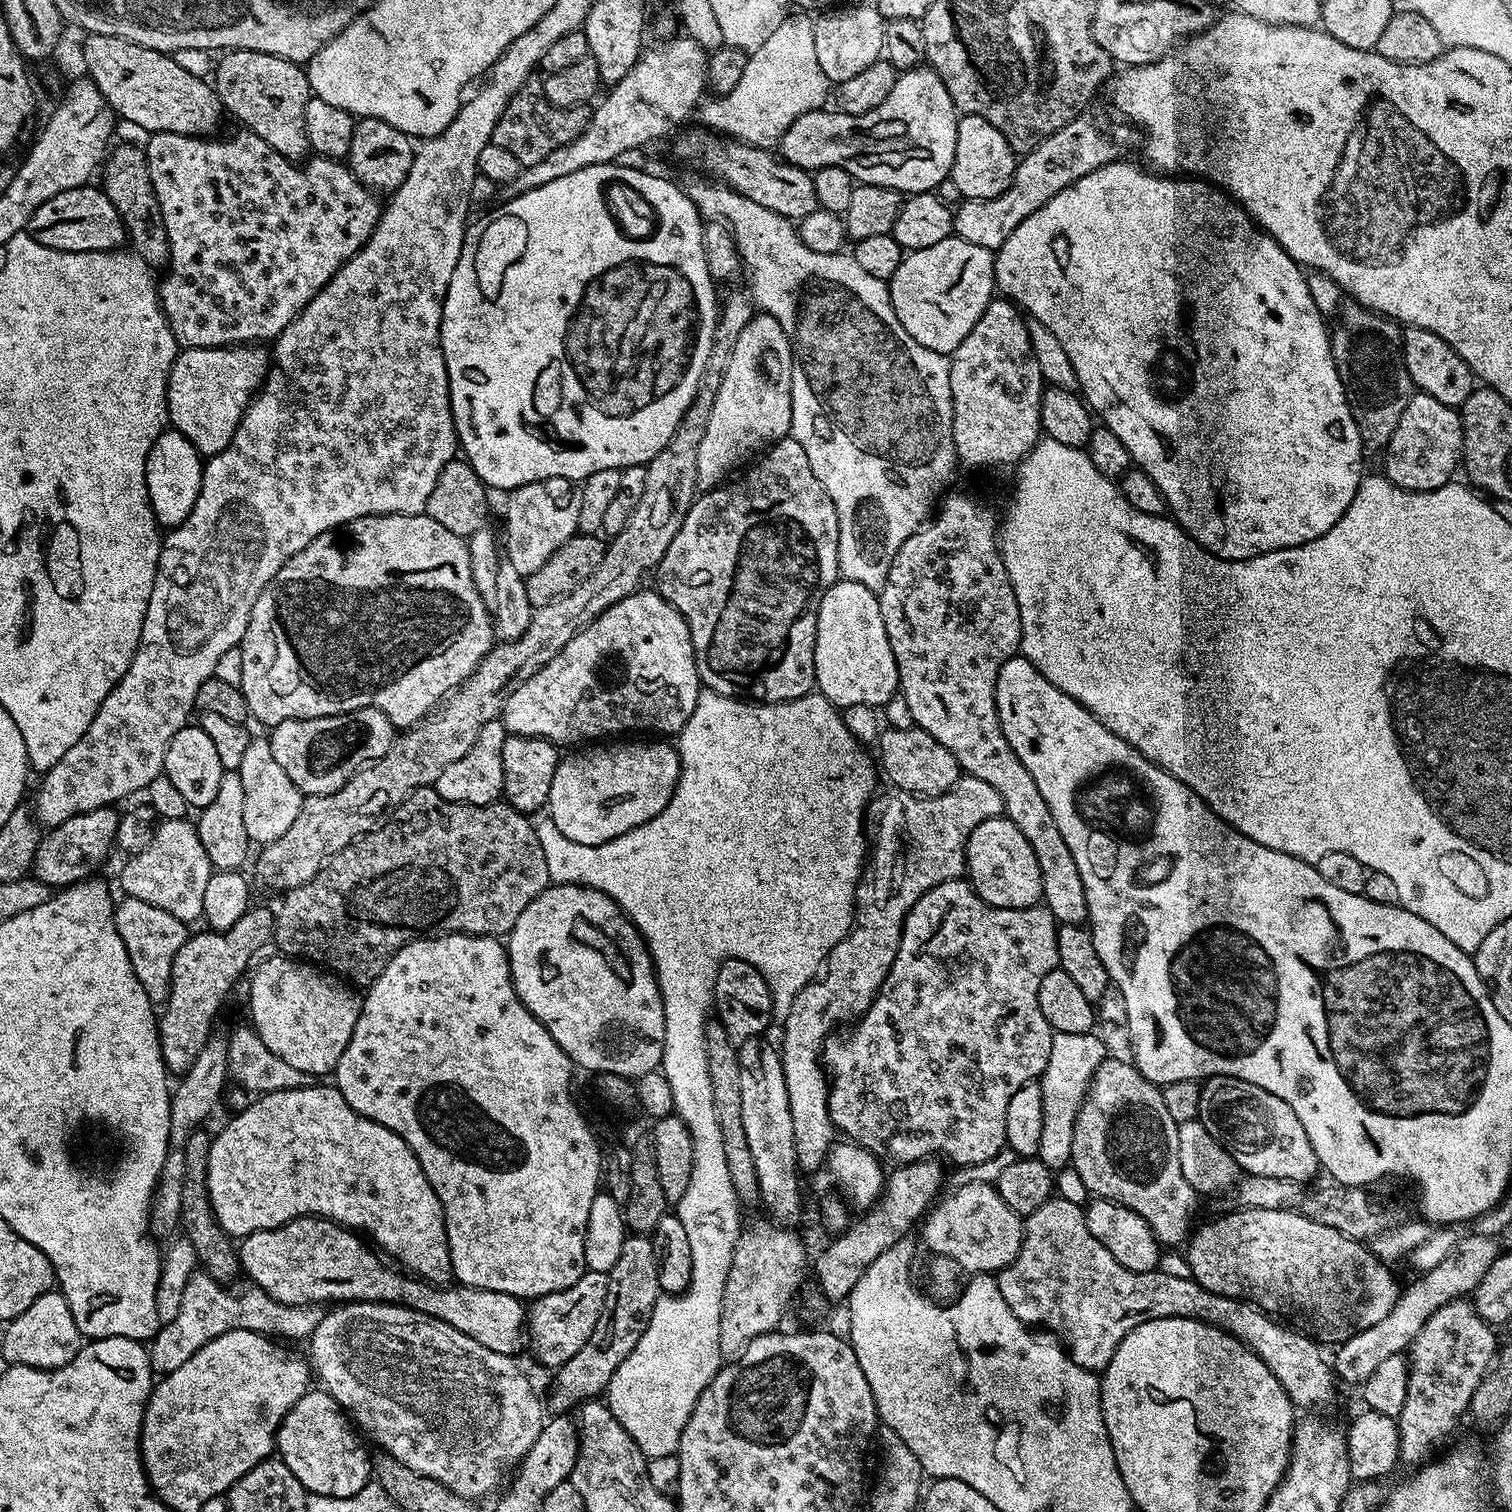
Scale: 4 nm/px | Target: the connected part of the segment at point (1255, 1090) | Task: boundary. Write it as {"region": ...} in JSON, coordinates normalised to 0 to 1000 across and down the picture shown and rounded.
{"region":[[[815,712],[798,712],[794,717],[792,740],[804,754],[808,755],[816,766],[818,773],[822,774],[826,778],[860,782],[860,780],[865,780],[870,775],[874,774],[872,766],[869,763],[869,758],[866,758],[866,753],[864,753],[864,747],[861,747],[861,742],[858,742],[858,737],[856,737],[856,734],[853,734],[853,731],[851,731],[848,726],[840,724],[840,721],[835,721],[835,718],[829,718]]]}

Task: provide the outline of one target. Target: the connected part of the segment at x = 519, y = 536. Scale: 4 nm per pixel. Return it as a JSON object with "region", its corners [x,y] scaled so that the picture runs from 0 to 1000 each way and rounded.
{"region":[[[364,315],[360,317],[351,319],[338,323],[335,328],[336,331],[333,333],[333,352],[336,355],[333,355],[332,365],[340,374],[340,377],[343,377],[344,381],[349,382],[362,371],[364,366],[366,366],[366,364],[369,364],[372,358],[382,354],[384,324],[379,318]]]}

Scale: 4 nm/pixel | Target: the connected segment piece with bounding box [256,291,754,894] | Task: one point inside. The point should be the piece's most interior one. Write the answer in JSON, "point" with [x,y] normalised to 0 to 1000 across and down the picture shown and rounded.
{"point":[215,546]}

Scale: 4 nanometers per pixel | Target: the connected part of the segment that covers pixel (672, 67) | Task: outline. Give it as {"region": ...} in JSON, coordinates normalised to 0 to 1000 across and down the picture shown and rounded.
{"region":[[[450,22],[440,26],[431,32],[424,34],[422,41],[408,56],[401,59],[402,64],[392,71],[392,77],[385,89],[374,97],[361,102],[358,107],[349,109],[337,123],[339,128],[350,127],[366,118],[374,118],[380,112],[388,112],[388,110],[404,108],[413,104],[415,101],[441,89],[444,85],[449,85],[455,76],[461,73],[463,63],[467,61],[468,55],[469,35],[462,28]]]}

